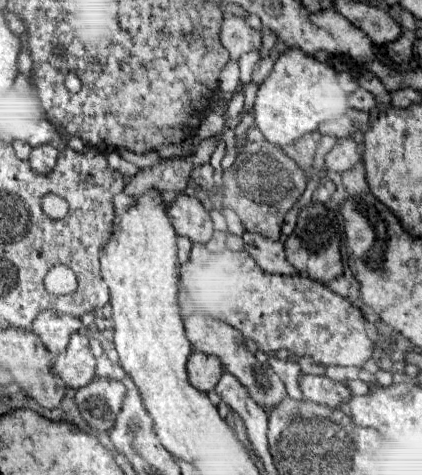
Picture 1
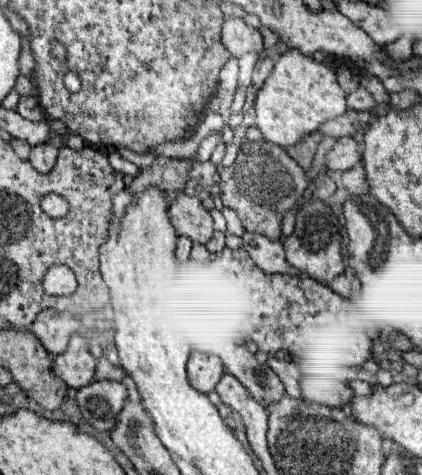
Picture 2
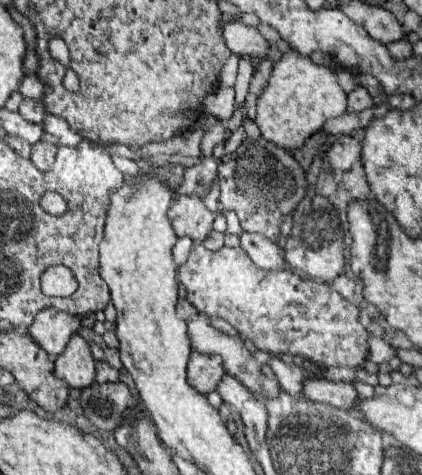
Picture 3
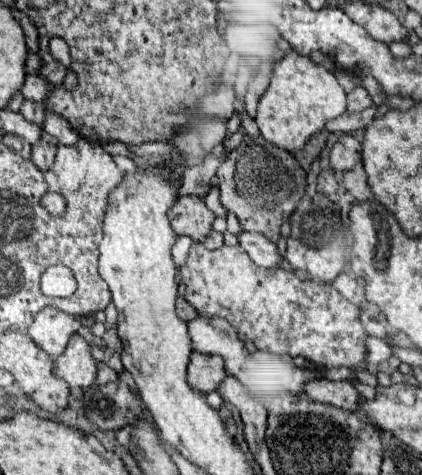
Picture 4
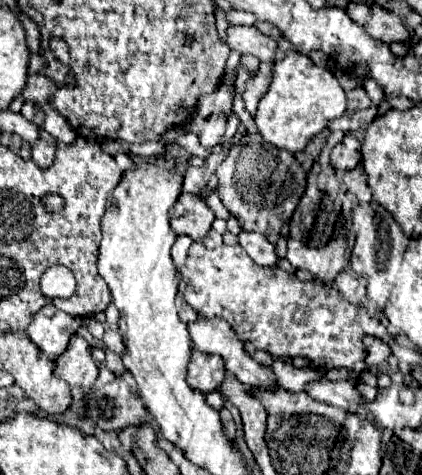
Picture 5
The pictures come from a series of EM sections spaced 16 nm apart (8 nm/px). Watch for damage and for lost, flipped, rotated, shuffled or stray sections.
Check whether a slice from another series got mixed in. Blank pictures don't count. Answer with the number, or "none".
none

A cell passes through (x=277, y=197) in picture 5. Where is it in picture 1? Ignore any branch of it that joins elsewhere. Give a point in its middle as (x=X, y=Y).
(x=263, y=185)

